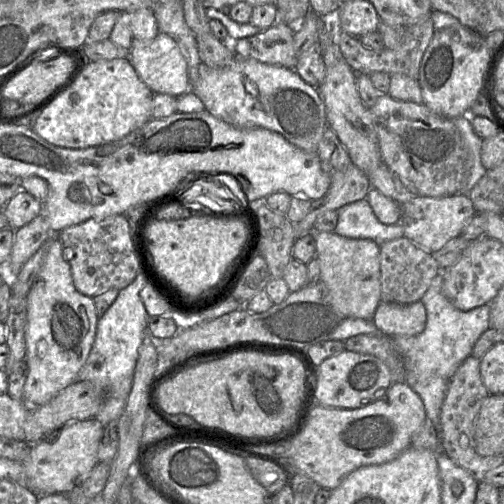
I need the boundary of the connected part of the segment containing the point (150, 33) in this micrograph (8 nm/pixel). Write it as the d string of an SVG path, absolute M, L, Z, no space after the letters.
M149 9L121 12L109 39L117 46L130 50L134 44L150 42L159 32L154 13Z

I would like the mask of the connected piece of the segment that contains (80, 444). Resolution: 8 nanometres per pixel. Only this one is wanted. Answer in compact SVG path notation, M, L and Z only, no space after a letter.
M96 418L73 421L58 430L55 440L33 444L28 460L23 463L26 486L38 496L69 493L99 463L98 448L104 429L105 426Z

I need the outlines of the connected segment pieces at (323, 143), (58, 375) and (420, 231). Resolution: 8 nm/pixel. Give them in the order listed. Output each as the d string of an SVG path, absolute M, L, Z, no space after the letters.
M329 126L319 142L317 155L320 158L323 170L331 178L331 184L323 197L311 201L311 206L306 216L298 223L293 223L296 228L296 239L304 233L312 231L316 219L321 214L329 210L338 210L346 204L366 198L372 188L368 176L352 162L347 150L340 142L334 130Z
M51 235L48 242L45 261L26 297L25 361L28 376L22 401L31 407L48 403L78 380L92 349L99 319L92 297L83 295L74 286L58 236Z
M467 194L444 197L415 196L401 207L400 223L404 229L404 236L429 253L436 252L449 240L461 235L467 223L477 214Z

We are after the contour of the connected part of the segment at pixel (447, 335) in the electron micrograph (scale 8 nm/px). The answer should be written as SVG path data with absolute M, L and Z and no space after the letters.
M441 270L432 279L429 288L420 299L420 302L425 307L427 316L426 326L423 332L415 336L391 337L406 356L407 384L420 396L424 404L427 419L433 423L438 437L440 433L440 411L447 389L447 382L458 366L472 354L472 349L479 337L490 327L490 305L479 306L469 311L461 311L453 306L444 296L442 284L443 275Z

